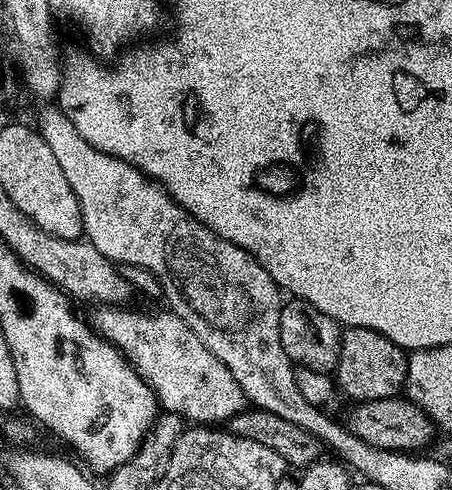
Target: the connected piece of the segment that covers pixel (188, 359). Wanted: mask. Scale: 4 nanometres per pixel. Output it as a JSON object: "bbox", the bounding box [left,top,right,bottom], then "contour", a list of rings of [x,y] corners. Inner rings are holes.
{"bbox":[94,309,246,425],"contour":[[[104,309],[101,315],[94,319],[95,326],[105,339],[119,347],[120,352],[135,367],[141,377],[148,382],[152,392],[156,394],[156,402],[165,412],[183,417],[196,425],[224,425],[233,419],[240,411],[245,410],[246,400],[242,385],[234,381],[234,373],[202,345],[198,333],[186,325],[174,313],[168,315],[143,315],[140,311],[124,311],[128,309]]]}

